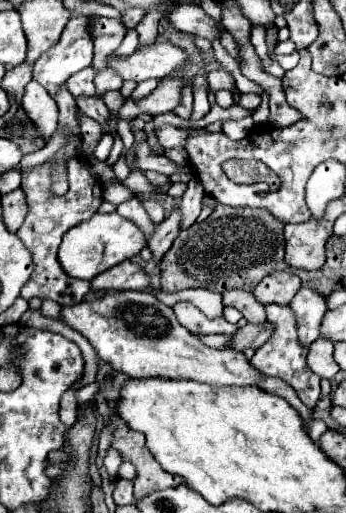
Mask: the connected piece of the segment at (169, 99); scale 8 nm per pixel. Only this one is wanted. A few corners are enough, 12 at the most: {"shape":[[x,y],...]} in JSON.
{"shape":[[163,79],[145,99],[131,97],[121,119],[159,115],[179,105],[183,81]]}

